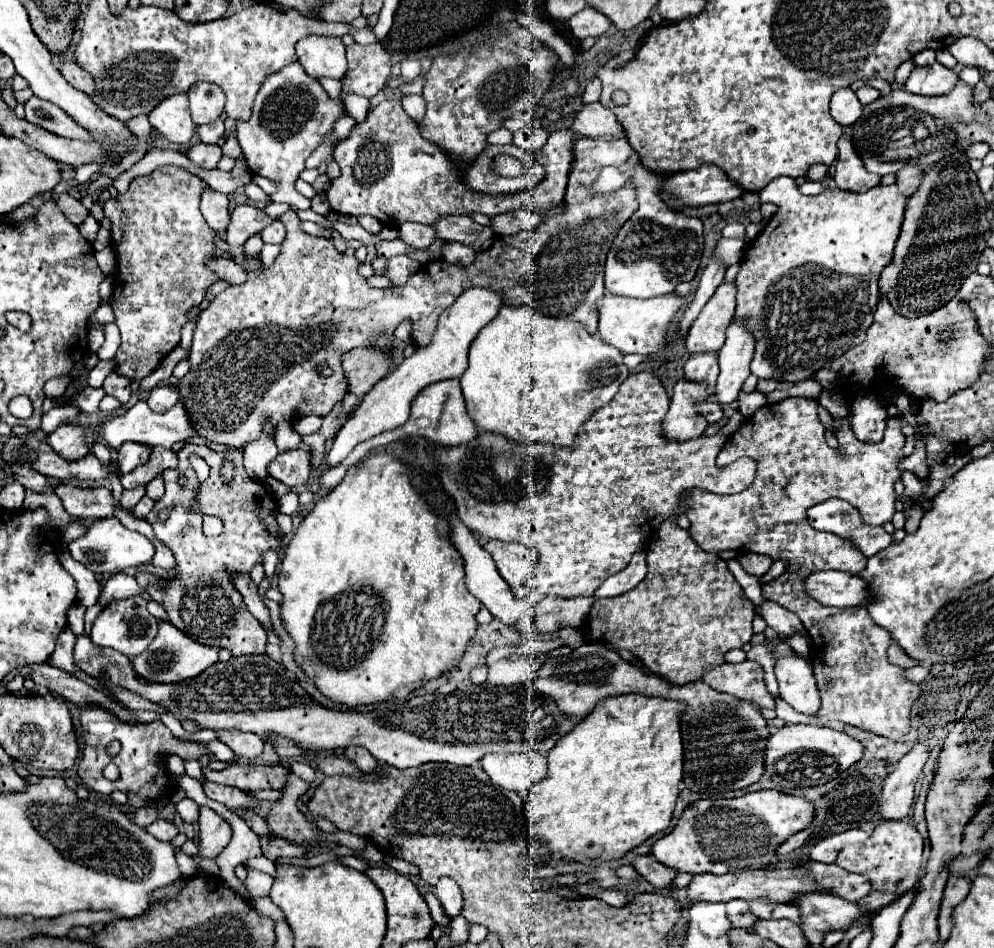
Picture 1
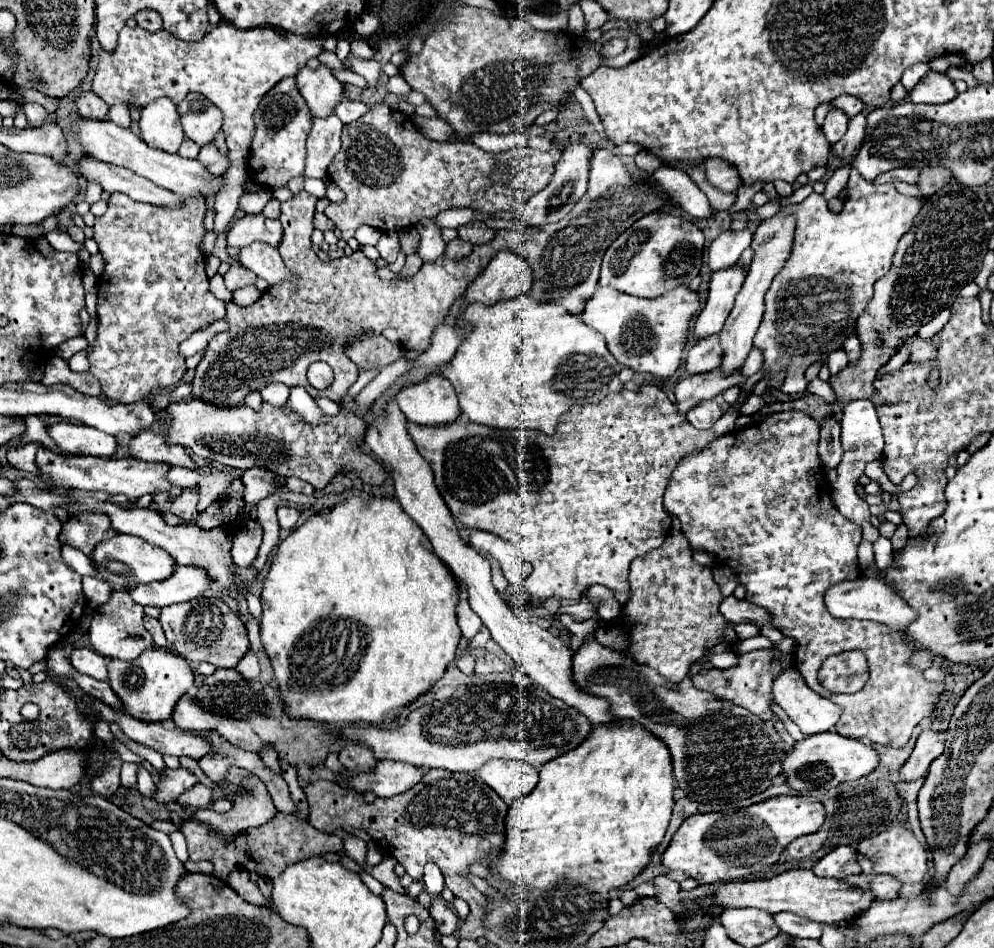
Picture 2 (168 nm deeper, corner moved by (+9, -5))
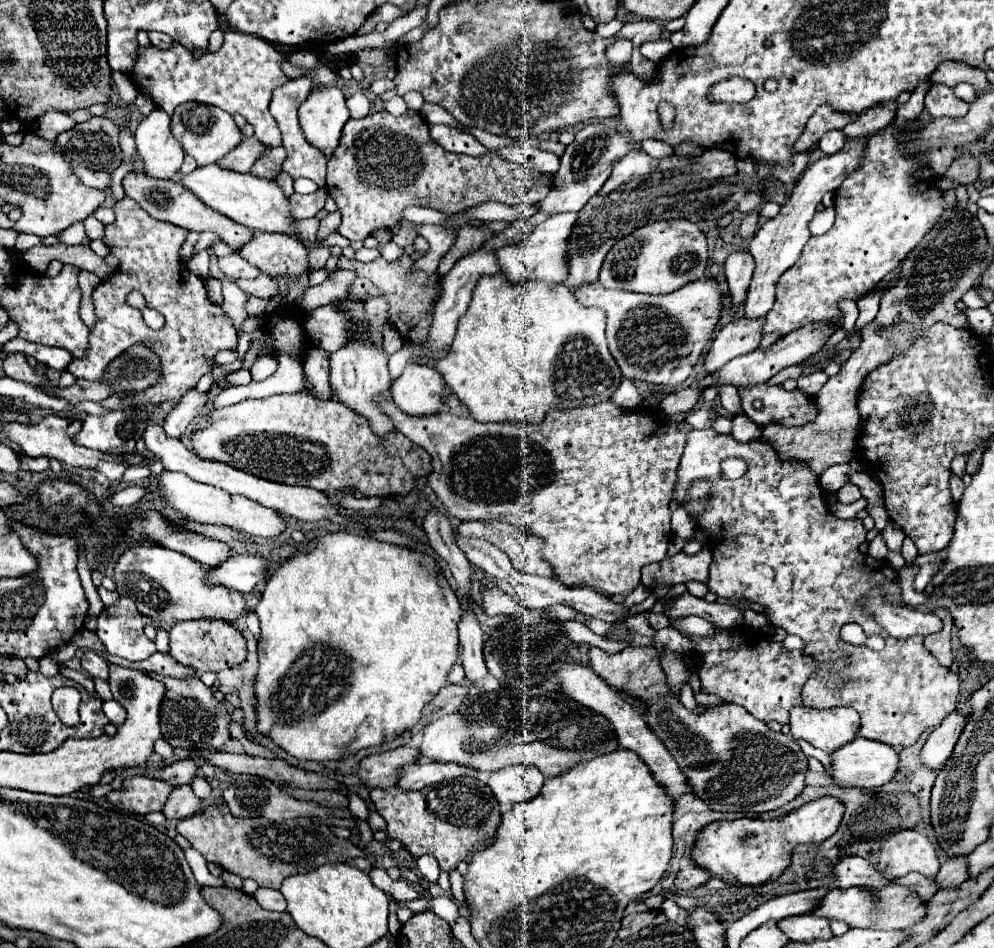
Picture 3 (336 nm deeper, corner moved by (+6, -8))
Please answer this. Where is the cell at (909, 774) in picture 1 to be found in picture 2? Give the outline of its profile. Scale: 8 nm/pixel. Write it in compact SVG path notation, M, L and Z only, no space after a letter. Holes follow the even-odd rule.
M926 729L918 735L916 747L906 761L906 765L900 769L900 775L904 781L914 781L920 775L924 775L930 767L930 763L944 751L944 739L942 731L936 729Z

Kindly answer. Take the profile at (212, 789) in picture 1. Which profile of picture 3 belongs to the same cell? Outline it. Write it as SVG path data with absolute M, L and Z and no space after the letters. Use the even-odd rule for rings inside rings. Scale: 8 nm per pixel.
M177 786L167 798L167 804L163 806L163 814L167 818L181 820L191 814L197 814L201 808L203 808L203 800L195 798L195 792L191 790L191 786Z

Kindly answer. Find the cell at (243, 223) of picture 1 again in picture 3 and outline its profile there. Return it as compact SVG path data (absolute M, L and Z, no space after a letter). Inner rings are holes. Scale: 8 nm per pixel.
M255 232L251 242L243 244L239 248L239 254L251 262L251 266L263 270L265 274L269 276L285 276L285 274L297 274L301 276L301 280L297 284L293 284L289 288L289 304L295 304L299 306L301 304L301 298L303 298L303 292L309 288L309 282L307 282L307 274L309 274L309 266L307 266L307 248L303 246L303 242L299 242L295 236L289 236L289 234L267 234L267 232Z

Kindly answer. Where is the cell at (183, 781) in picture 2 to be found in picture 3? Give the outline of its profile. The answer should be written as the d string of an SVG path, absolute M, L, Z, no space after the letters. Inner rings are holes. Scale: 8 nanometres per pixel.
M131 776L123 782L123 790L113 790L107 794L107 798L113 804L121 804L129 812L143 816L147 812L161 810L163 802L167 802L167 794L171 794L173 788L173 784L159 778Z

